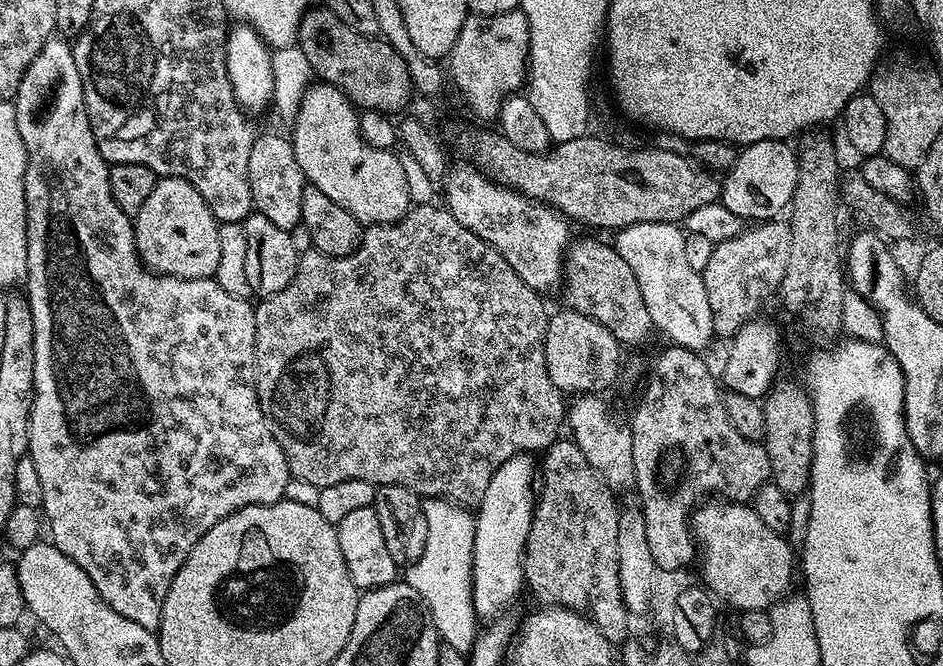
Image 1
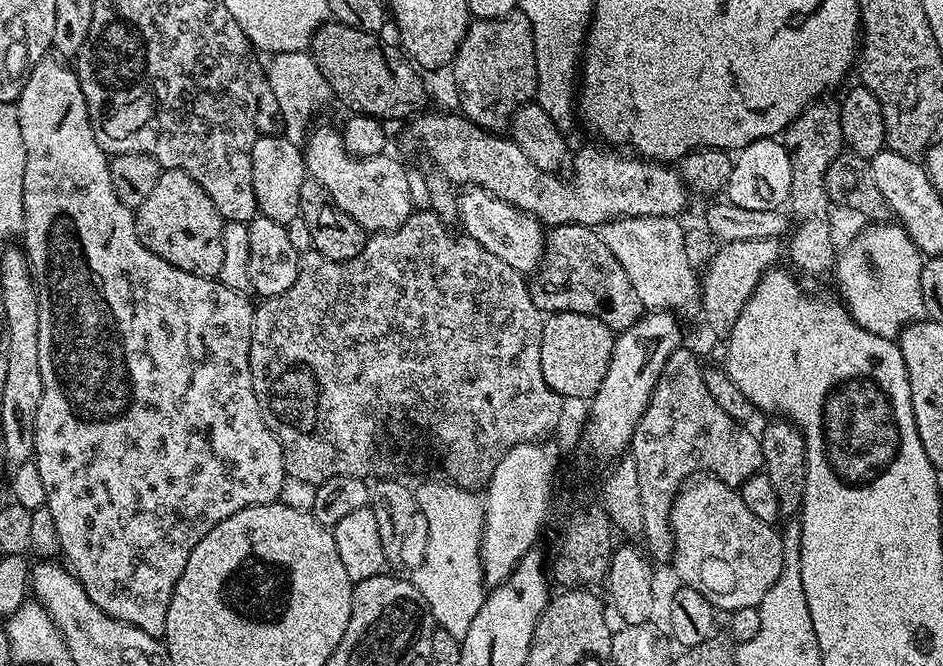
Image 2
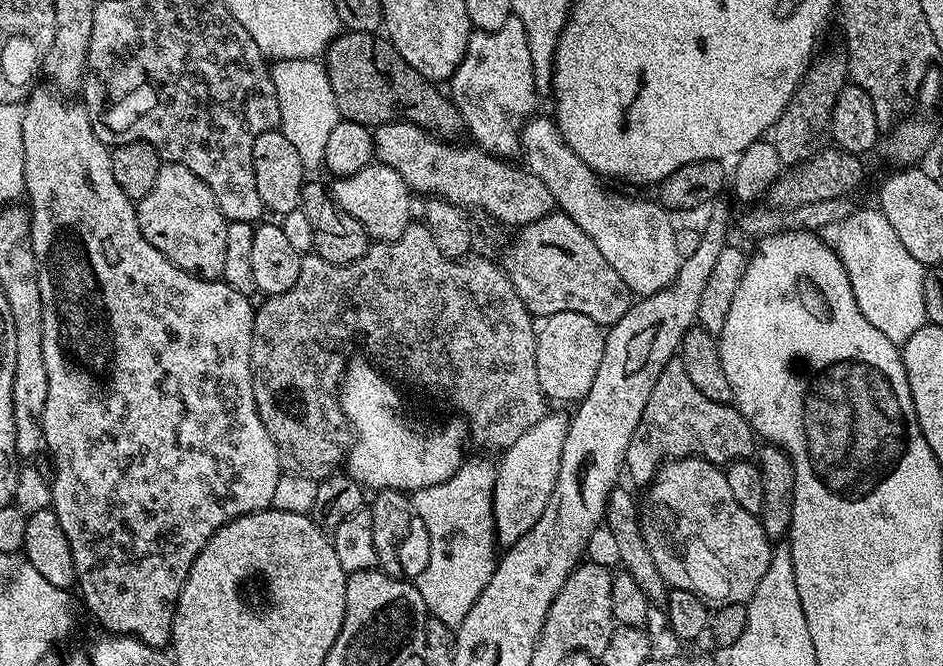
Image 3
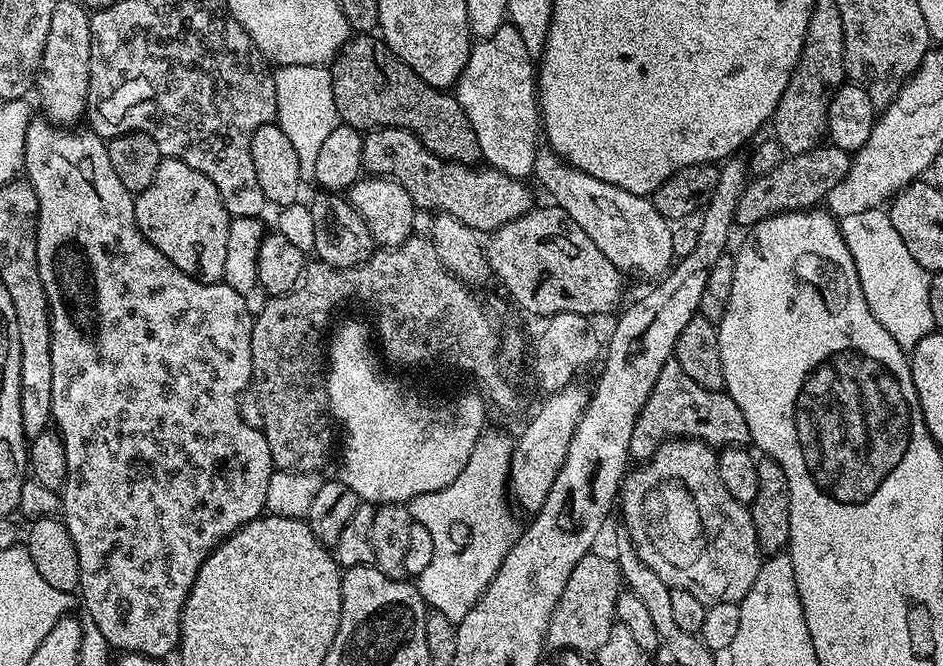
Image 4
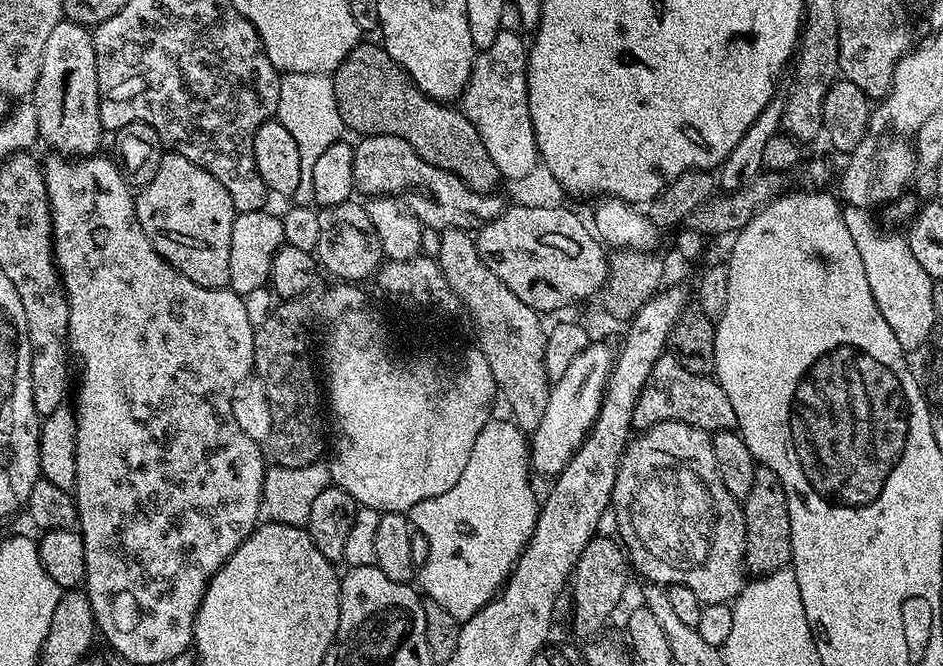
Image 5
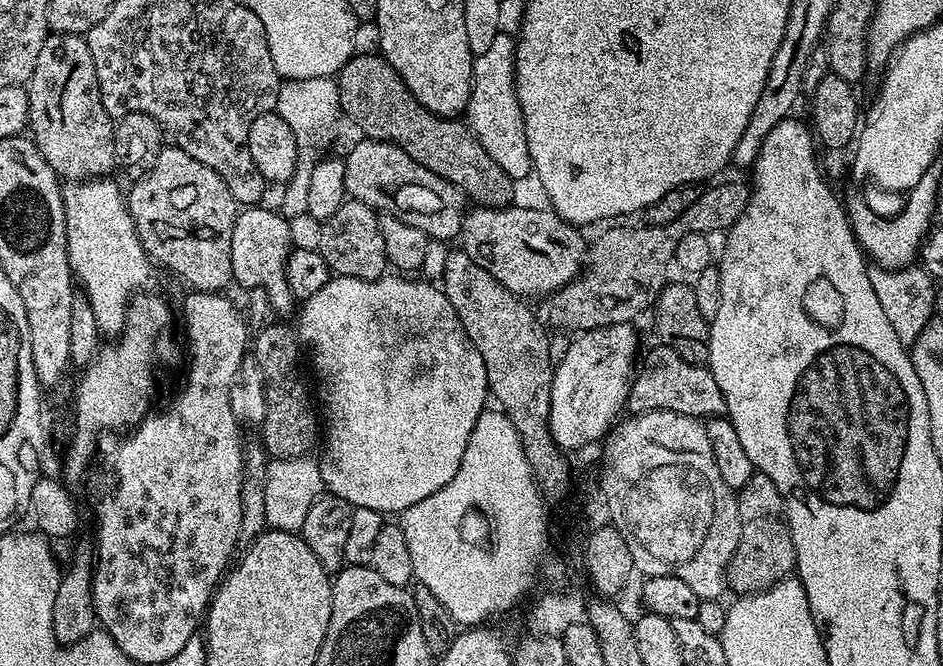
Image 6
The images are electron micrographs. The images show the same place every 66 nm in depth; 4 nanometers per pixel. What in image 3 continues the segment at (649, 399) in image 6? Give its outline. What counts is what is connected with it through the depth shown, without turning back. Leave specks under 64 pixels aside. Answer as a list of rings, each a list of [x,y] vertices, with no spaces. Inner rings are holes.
[[[673,358],[666,362],[662,374],[658,374],[658,382],[654,382],[650,402],[646,402],[646,410],[642,410],[638,430],[634,430],[634,438],[630,438],[624,462],[633,482],[647,486],[656,479],[661,464],[669,460],[699,454],[712,464],[727,466],[733,460],[751,457],[757,448],[758,437],[740,409],[731,403],[719,404],[706,398],[690,382],[682,360]]]

